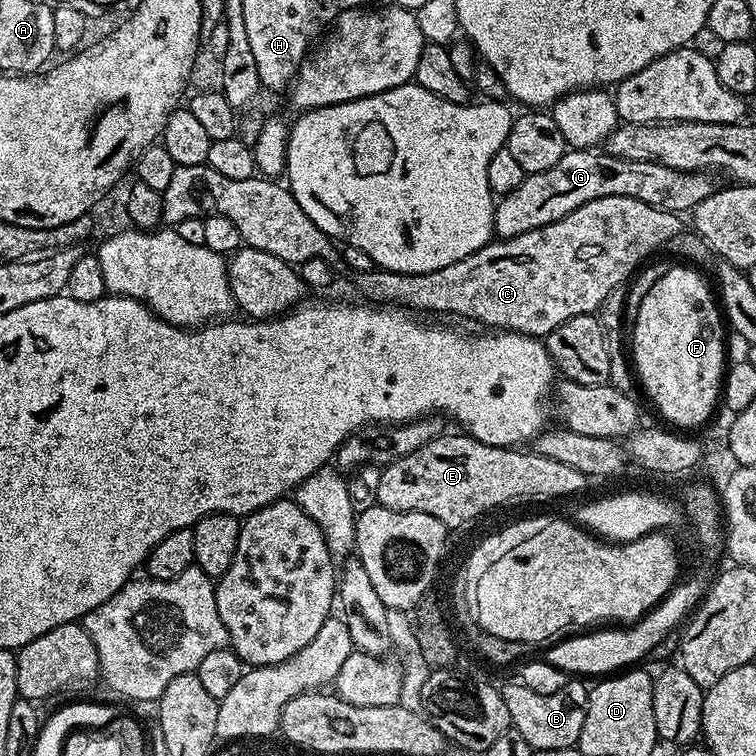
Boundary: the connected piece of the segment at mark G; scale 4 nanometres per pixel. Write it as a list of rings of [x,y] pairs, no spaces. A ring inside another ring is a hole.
[[[568,150],[554,166],[540,173],[527,173],[518,190],[510,190],[510,194],[496,200],[495,235],[509,240],[523,232],[558,222],[558,218],[578,210],[578,206],[586,206],[586,202],[611,196],[638,198],[638,202],[646,202],[667,212],[688,214],[698,206],[698,202],[710,198],[714,190],[712,180],[707,172],[683,172],[658,162],[634,162],[610,156],[604,150]]]

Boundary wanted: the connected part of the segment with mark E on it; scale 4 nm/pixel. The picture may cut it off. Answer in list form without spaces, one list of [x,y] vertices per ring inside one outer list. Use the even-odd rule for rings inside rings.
[[[445,434],[426,442],[422,450],[414,450],[414,454],[406,454],[406,458],[383,465],[375,503],[399,512],[430,514],[449,529],[456,530],[459,524],[468,524],[475,516],[507,500],[520,500],[523,496],[545,496],[548,500],[555,496],[572,496],[586,484],[585,476],[574,470],[574,466],[539,456],[535,450],[495,448],[478,442],[473,436],[459,435]]]

